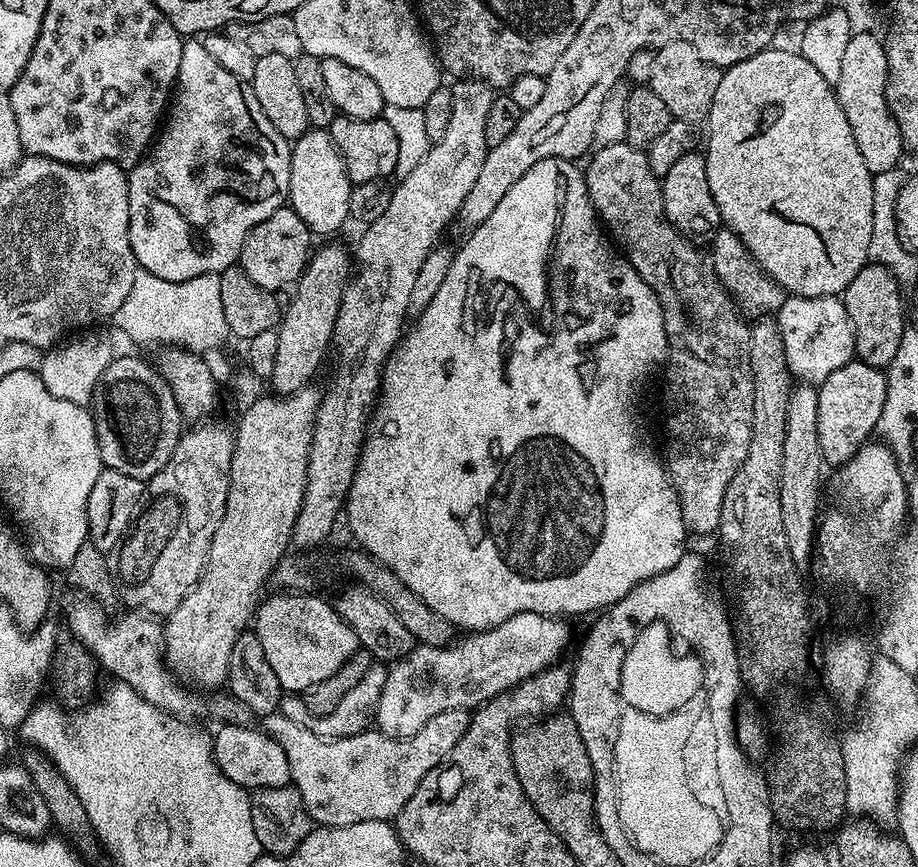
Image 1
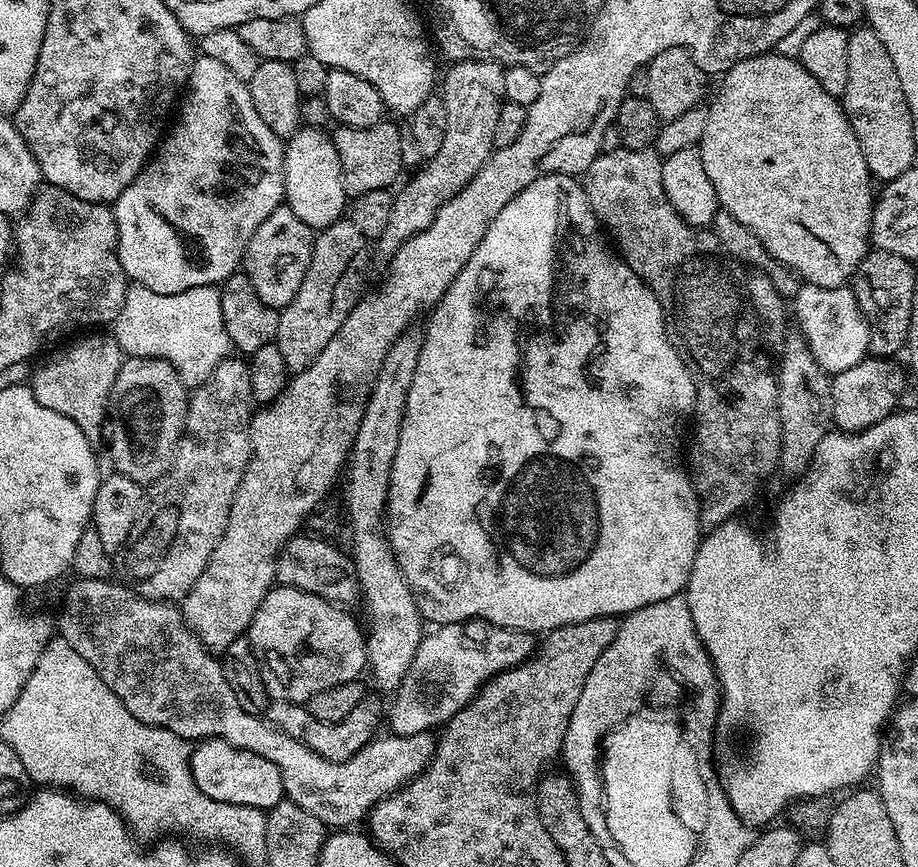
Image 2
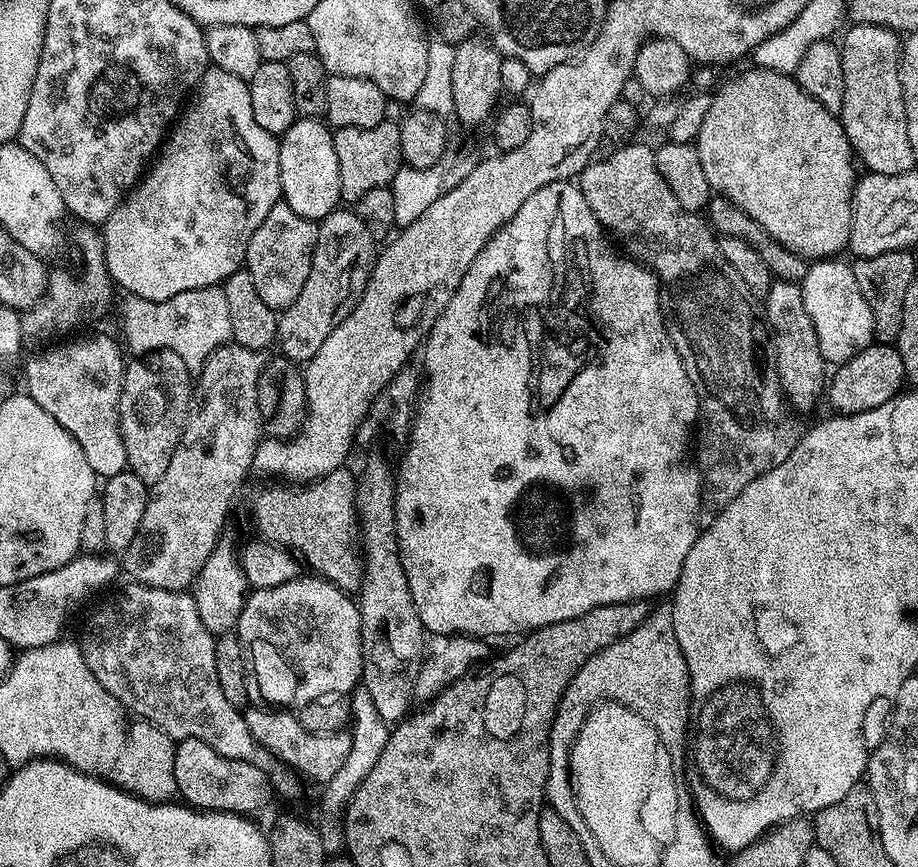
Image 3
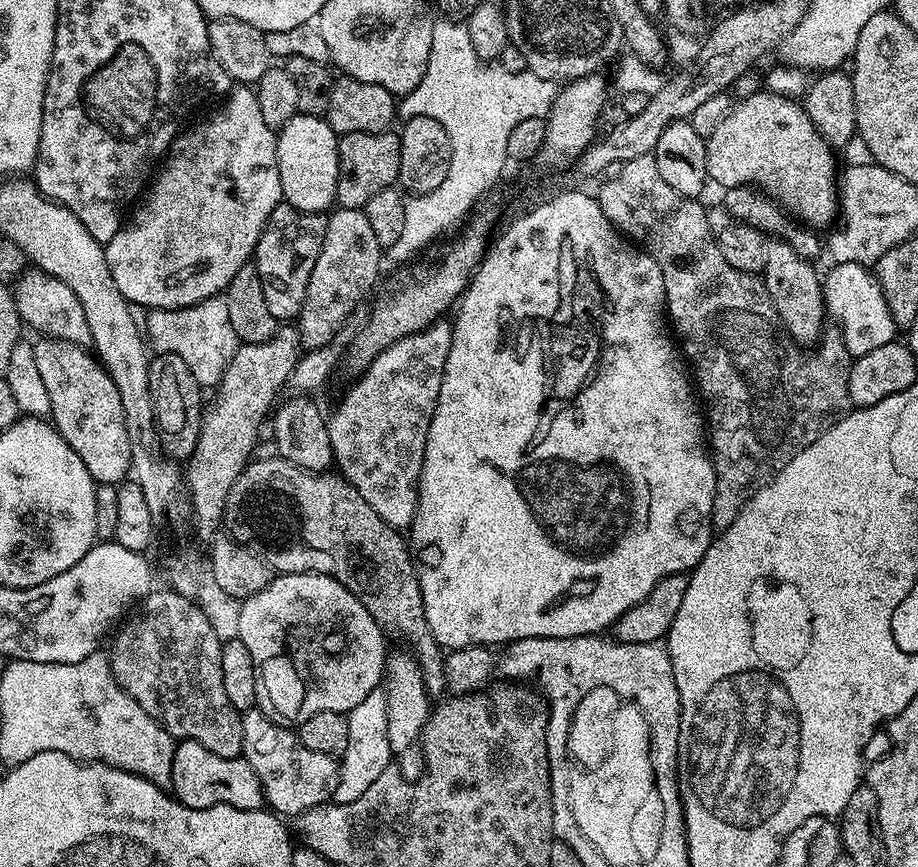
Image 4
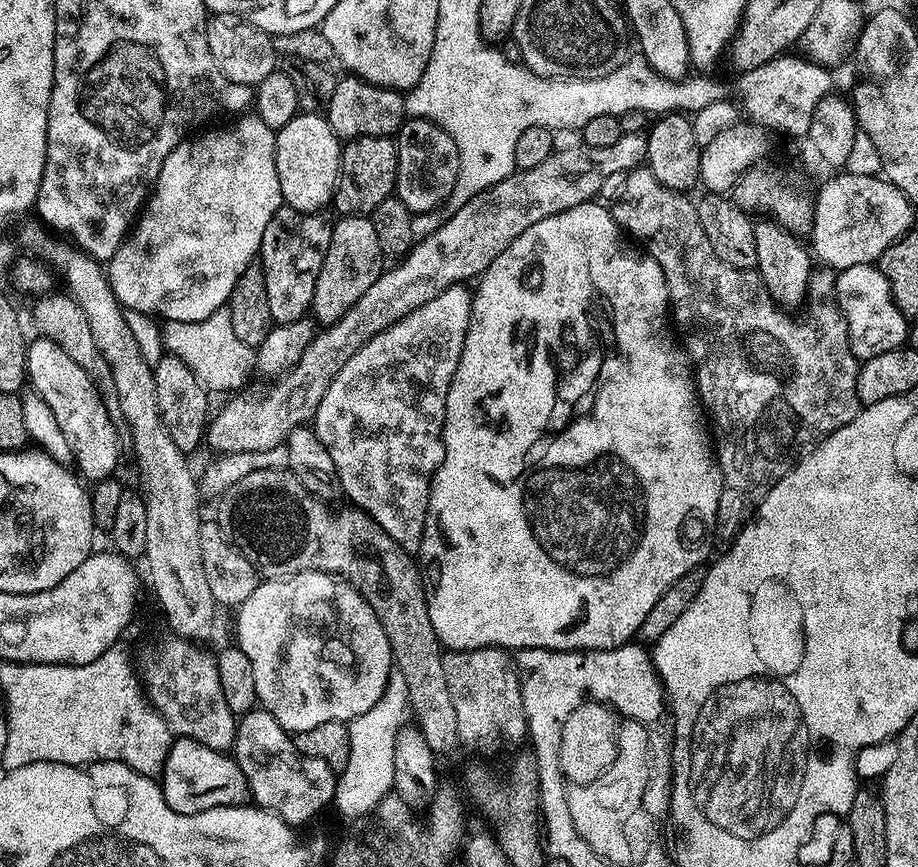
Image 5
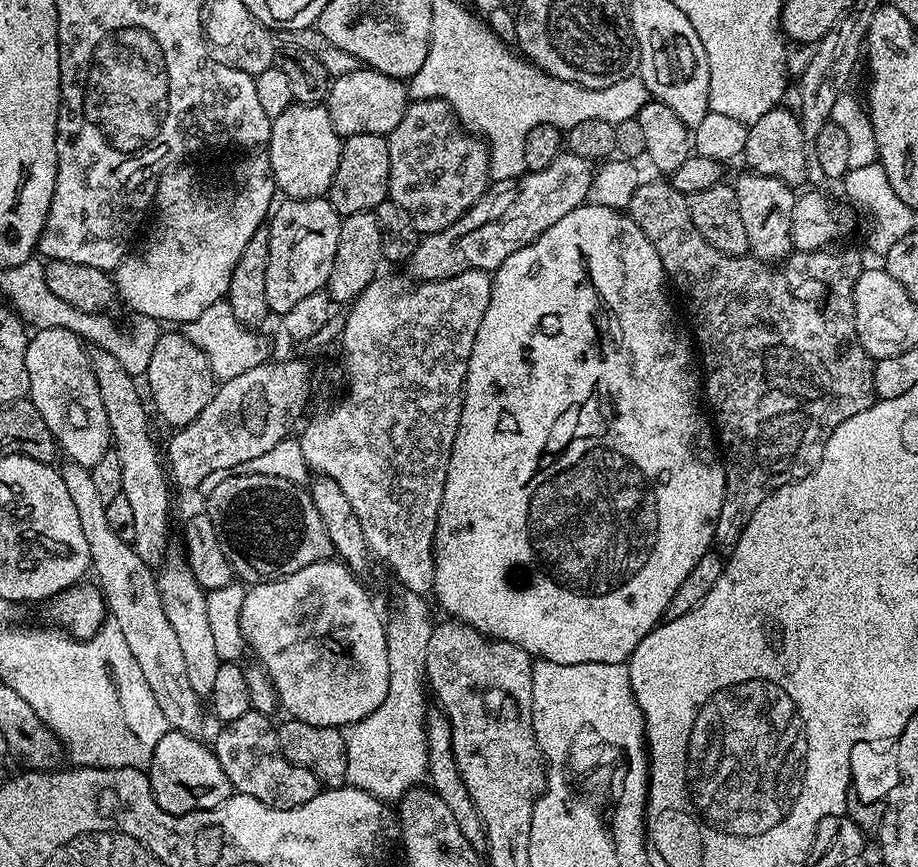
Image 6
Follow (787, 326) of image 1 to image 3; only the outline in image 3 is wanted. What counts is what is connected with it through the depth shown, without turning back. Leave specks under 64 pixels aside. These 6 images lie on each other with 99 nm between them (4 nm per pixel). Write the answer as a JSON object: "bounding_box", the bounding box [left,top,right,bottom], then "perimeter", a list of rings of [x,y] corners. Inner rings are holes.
{"bounding_box":[801,258,876,366],"perimeter":[[[829,258],[809,263],[808,273],[801,285],[806,310],[815,322],[822,354],[832,366],[845,364],[876,340],[876,315],[862,294],[862,286],[858,286],[858,278],[854,278],[852,264],[843,264],[842,261],[840,258]]]}

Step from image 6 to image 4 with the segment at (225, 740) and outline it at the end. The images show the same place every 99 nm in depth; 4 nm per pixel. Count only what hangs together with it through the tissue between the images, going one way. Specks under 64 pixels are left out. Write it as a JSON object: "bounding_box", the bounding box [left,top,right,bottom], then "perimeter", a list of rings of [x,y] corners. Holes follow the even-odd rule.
{"bounding_box":[240,710,340,818],"perimeter":[[[263,710],[243,713],[240,718],[242,758],[254,770],[264,791],[264,804],[273,813],[291,818],[319,804],[327,804],[336,795],[340,765],[337,757],[318,754],[302,746],[291,727],[276,724]]]}

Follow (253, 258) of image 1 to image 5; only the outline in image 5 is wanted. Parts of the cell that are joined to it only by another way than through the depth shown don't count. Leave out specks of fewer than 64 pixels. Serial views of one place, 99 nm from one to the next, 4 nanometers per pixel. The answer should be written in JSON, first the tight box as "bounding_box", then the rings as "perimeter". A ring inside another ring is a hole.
{"bounding_box":[258,206,332,324],"perimeter":[[[281,206],[270,218],[266,234],[262,234],[258,263],[266,278],[266,303],[276,324],[301,319],[311,309],[314,286],[330,246],[332,224],[315,211],[299,212]]]}

